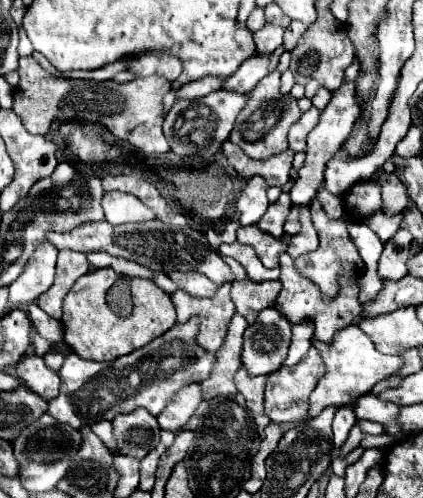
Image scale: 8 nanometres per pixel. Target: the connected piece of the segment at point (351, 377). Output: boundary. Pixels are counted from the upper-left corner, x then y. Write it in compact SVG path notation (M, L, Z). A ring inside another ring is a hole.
M357 324L339 330L339 334L335 334L331 344L325 344L315 338L311 342L323 358L325 374L319 378L315 390L309 396L309 418L307 420L315 418L327 406L339 408L339 406L345 406L347 402L351 402L351 398L371 392L371 388L379 380L385 380L387 376L391 376L393 372L397 372L403 366L401 356L387 356L387 354L377 352L375 346L371 344L371 340L367 338L367 334L363 334L363 330Z

